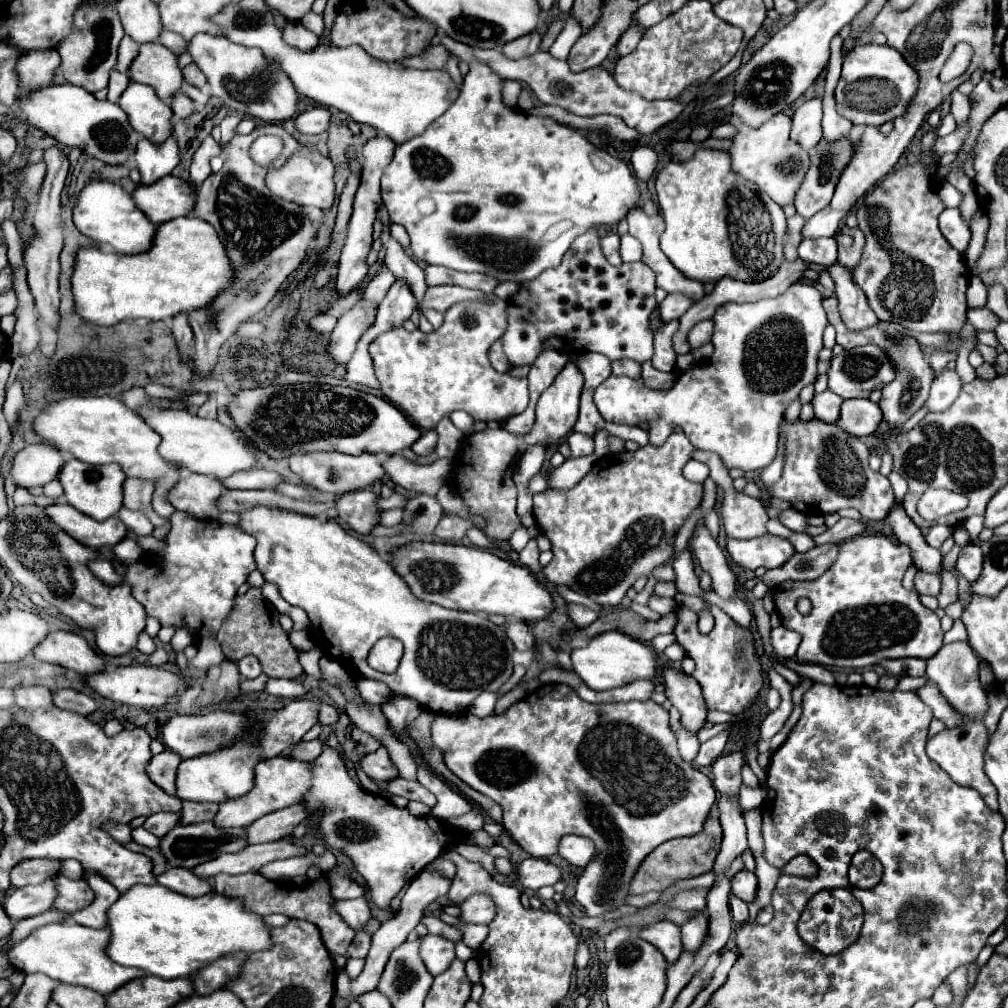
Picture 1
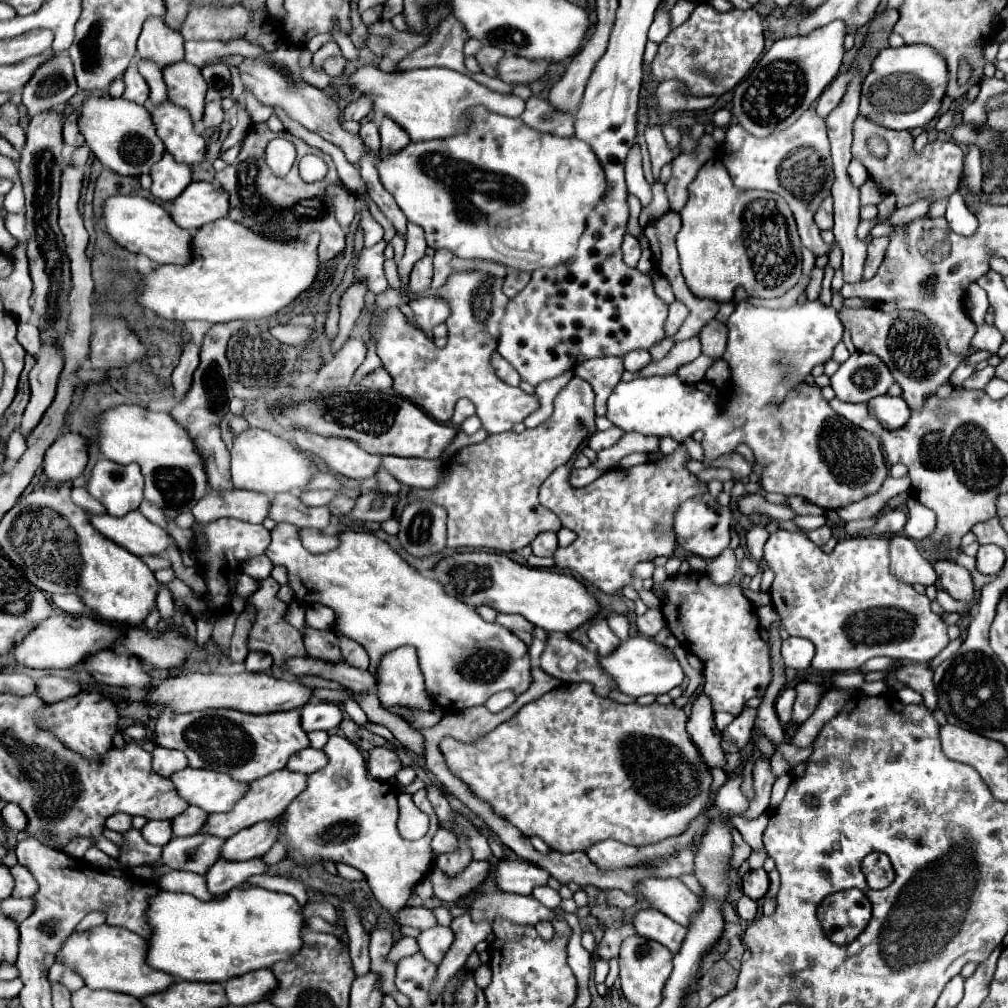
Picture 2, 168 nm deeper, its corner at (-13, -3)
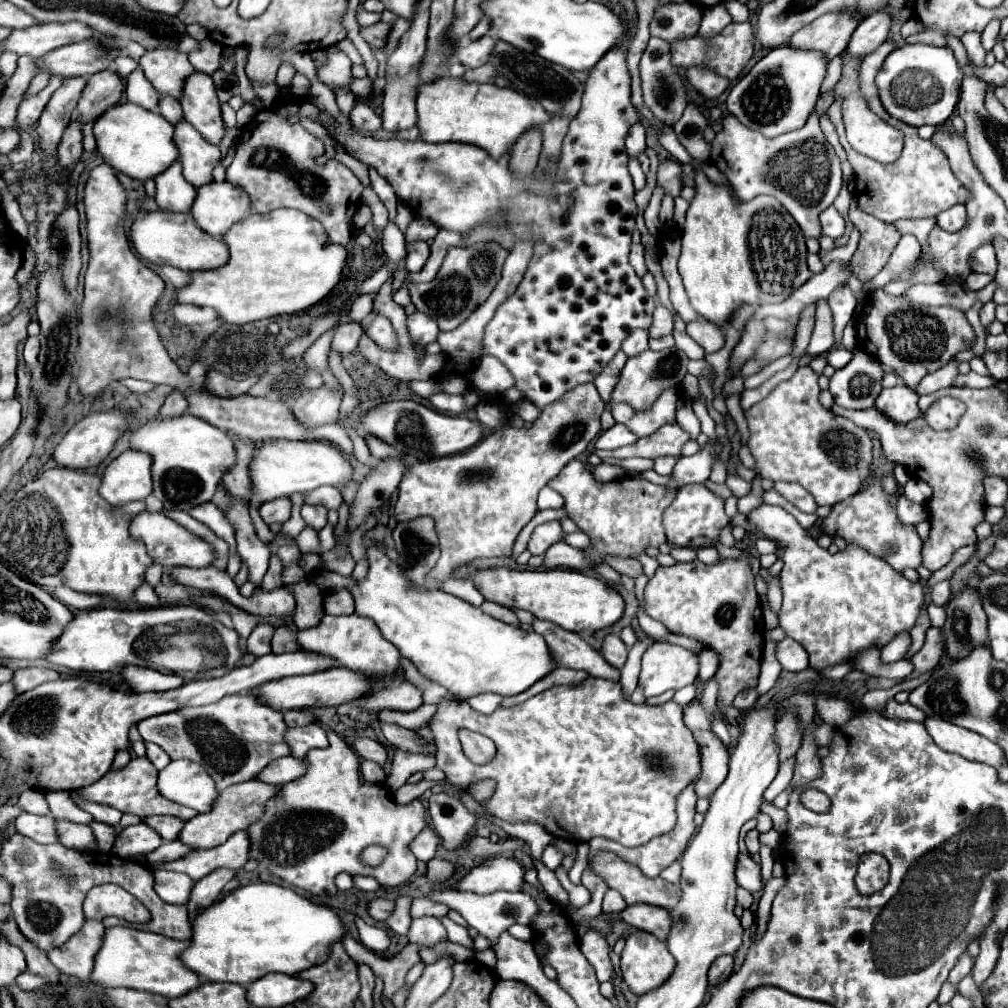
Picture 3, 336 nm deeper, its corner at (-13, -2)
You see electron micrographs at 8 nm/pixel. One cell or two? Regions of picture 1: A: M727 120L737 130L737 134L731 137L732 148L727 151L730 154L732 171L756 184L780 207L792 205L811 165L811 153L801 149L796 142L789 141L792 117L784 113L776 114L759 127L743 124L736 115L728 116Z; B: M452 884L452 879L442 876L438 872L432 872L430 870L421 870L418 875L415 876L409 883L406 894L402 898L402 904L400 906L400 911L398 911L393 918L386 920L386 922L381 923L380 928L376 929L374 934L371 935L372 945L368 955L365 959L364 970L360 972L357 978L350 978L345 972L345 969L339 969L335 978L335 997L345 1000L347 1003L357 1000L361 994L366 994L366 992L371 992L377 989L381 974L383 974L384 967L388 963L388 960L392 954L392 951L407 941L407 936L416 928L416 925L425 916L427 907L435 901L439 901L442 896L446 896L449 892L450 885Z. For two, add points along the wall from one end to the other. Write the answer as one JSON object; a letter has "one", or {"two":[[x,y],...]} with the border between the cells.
{"A":"one","B":"one"}

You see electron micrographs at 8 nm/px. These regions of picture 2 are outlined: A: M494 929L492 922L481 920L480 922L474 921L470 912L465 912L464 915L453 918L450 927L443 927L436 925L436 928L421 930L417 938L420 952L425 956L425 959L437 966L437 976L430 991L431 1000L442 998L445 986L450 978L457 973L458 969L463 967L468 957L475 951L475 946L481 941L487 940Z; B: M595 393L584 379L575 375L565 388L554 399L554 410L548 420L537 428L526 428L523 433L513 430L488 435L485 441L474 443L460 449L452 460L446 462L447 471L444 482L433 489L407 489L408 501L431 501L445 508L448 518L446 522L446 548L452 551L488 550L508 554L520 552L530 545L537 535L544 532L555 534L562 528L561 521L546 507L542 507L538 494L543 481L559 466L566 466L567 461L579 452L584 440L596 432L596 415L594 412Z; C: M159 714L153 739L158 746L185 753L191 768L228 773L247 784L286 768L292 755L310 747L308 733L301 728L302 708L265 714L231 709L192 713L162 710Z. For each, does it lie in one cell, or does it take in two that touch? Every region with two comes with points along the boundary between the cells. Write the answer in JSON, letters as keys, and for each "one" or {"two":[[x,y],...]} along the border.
{"A":{"two":[[450,927],[453,934],[453,942],[438,966]]},"B":"one","C":"one"}

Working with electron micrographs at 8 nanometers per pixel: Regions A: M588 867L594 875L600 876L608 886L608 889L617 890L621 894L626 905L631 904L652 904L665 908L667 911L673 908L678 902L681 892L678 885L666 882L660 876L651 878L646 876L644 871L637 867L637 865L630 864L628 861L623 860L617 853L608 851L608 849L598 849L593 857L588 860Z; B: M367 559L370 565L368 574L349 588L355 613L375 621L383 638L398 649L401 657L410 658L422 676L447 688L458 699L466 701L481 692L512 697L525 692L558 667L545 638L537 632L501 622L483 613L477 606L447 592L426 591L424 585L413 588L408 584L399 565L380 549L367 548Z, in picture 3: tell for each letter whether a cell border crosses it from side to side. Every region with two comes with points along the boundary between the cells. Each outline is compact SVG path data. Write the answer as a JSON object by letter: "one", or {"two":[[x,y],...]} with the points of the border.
{"A":"one","B":"one"}

